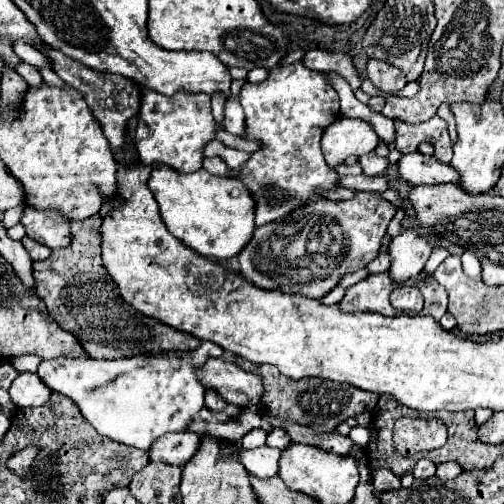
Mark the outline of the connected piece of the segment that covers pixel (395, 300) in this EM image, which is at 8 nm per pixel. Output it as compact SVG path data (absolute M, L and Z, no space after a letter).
M397 287L391 293L391 305L401 311L417 313L423 307L423 297L421 297L421 293L417 293L415 287Z

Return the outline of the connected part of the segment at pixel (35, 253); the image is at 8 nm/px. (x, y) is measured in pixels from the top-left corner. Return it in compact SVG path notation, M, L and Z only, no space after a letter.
M23 237L23 247L27 249L27 253L31 255L31 259L33 261L43 261L43 259L47 259L49 255L51 255L51 249L49 247L43 247L41 243L35 243L31 237Z

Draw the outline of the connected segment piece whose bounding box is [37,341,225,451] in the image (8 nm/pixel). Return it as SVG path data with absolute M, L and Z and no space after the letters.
M203 341L199 349L189 351L183 359L175 355L137 355L125 359L49 359L41 361L39 377L57 393L71 397L83 417L99 431L129 447L149 451L157 437L187 431L195 415L203 407L203 385L195 379L195 367L209 357L223 357L223 349L211 341Z

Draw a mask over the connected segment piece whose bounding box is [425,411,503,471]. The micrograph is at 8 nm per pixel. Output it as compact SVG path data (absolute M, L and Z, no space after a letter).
M439 411L433 413L433 417L439 417L449 431L447 443L441 449L425 453L425 457L429 457L433 463L439 465L445 461L457 461L463 471L473 471L491 467L493 461L503 455L501 445L485 445L479 441L473 411Z

